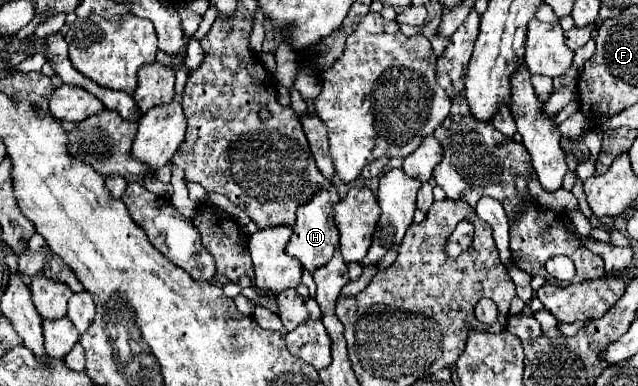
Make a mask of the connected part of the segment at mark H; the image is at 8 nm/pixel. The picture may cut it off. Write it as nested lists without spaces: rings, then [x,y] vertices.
[[[333,186],[329,192],[321,190],[317,196],[311,198],[311,202],[307,202],[305,206],[301,206],[297,210],[297,224],[293,228],[293,236],[285,248],[285,252],[289,252],[289,256],[297,258],[303,266],[303,270],[307,272],[315,272],[317,268],[325,266],[333,254],[335,254],[335,248],[339,246],[339,232],[337,232],[337,226],[333,222],[333,206],[339,202],[339,194],[337,194],[337,188]]]

